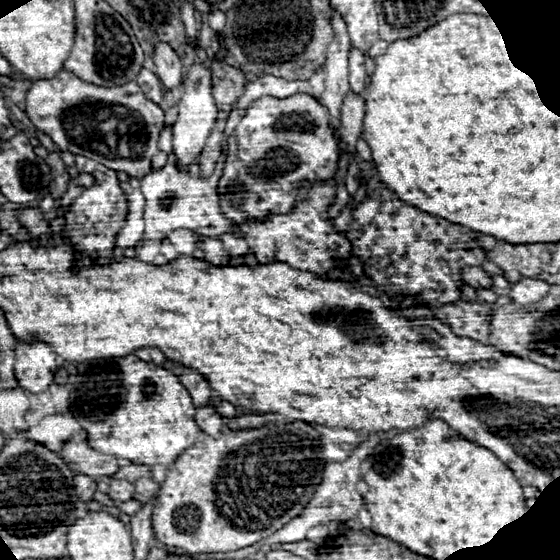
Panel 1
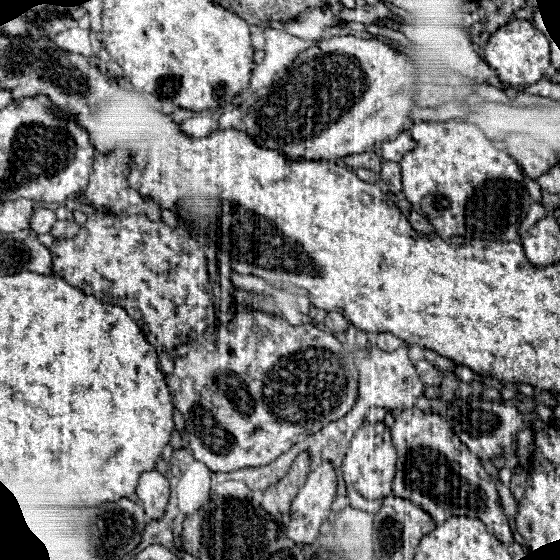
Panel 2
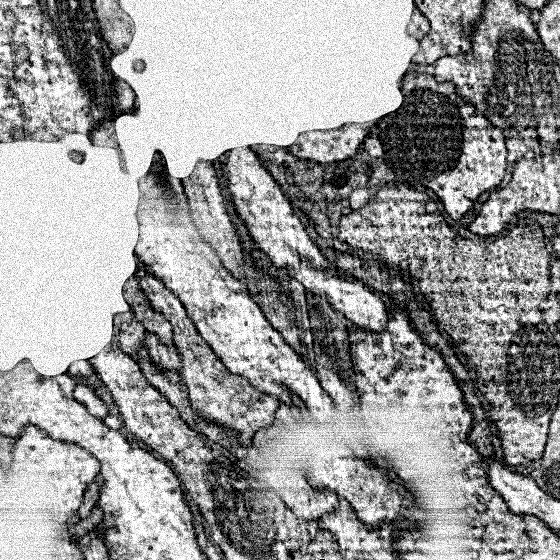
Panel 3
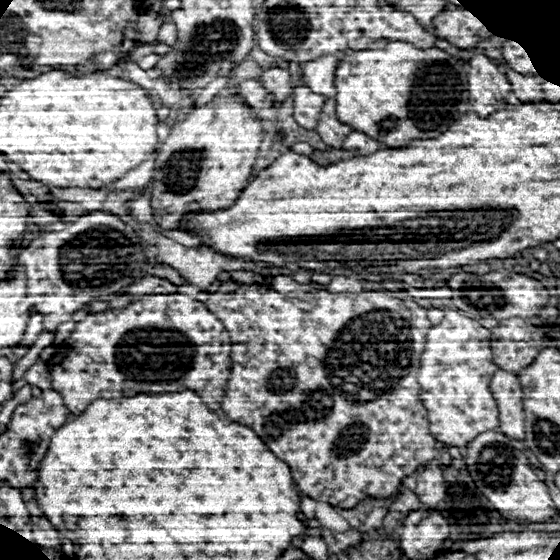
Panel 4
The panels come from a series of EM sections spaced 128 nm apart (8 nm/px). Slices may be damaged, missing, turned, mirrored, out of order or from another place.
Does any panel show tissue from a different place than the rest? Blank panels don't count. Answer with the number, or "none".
3

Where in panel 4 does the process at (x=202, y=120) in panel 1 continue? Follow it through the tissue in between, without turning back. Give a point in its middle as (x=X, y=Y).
(x=431, y=490)

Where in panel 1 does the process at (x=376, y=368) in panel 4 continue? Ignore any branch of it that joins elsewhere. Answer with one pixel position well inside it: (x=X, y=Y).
(x=281, y=145)

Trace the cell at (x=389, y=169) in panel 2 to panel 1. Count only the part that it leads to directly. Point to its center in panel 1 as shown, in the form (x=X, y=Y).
(x=197, y=386)

